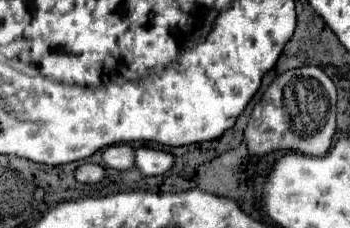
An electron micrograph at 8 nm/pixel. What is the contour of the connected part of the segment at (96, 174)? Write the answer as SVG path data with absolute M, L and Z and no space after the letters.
M85 162L85 164L81 164L81 166L75 170L75 178L77 178L79 182L95 184L95 182L99 182L99 180L105 178L105 168L99 166L99 164Z

